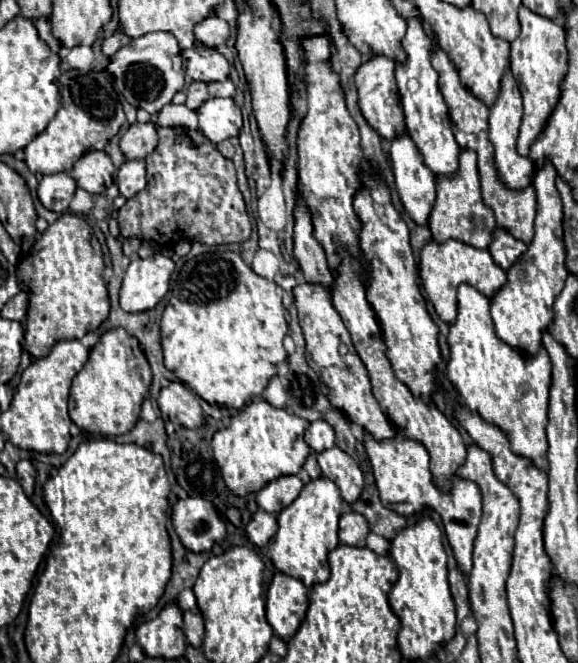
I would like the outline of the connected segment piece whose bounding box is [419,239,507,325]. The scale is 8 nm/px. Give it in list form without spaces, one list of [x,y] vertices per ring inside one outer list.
[[[449,239],[445,243],[429,241],[421,253],[419,275],[421,275],[423,289],[427,293],[427,299],[433,303],[437,315],[447,325],[455,323],[455,319],[457,319],[457,287],[461,283],[475,287],[479,293],[483,293],[489,299],[507,283],[507,273],[493,263],[493,259],[487,251],[479,251],[471,245],[465,245],[455,239]]]

